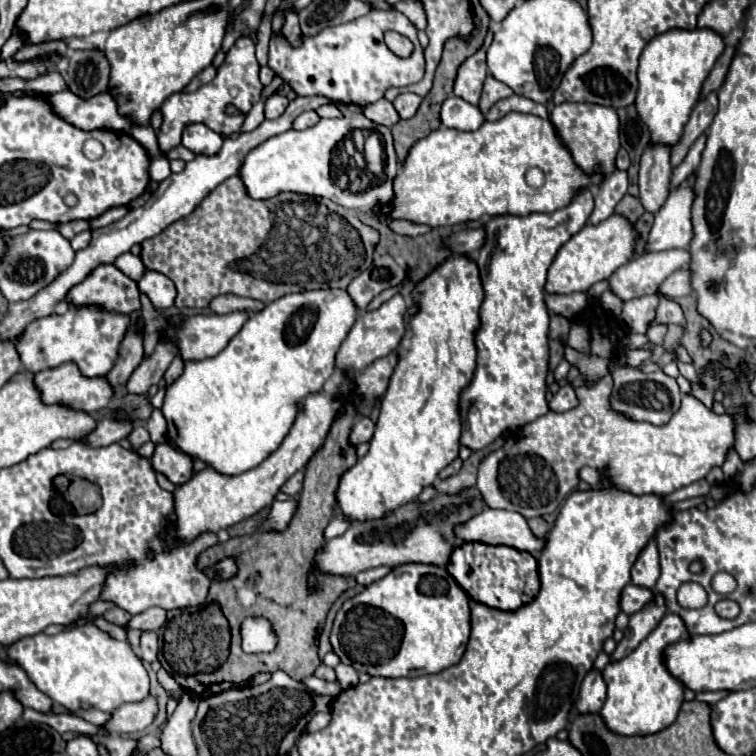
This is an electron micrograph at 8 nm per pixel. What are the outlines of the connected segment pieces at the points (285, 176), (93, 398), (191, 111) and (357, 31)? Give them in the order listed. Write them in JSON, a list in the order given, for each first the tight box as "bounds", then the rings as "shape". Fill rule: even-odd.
[{"bounds":[240,114,398,218],"shape":[[[346,114],[342,118],[320,118],[320,122],[316,126],[306,128],[302,132],[288,130],[284,134],[268,138],[266,142],[256,146],[244,158],[240,176],[244,180],[244,186],[248,188],[248,194],[252,198],[268,198],[268,196],[276,196],[276,192],[298,192],[298,194],[308,194],[308,196],[330,198],[332,202],[336,202],[344,208],[350,208],[350,210],[356,210],[362,214],[370,214],[376,218],[380,214],[384,214],[384,216],[390,214],[394,210],[392,182],[396,176],[396,168],[398,168],[396,156],[392,156],[392,168],[386,166],[388,178],[384,184],[368,188],[358,194],[352,194],[350,190],[340,190],[340,188],[350,188],[348,174],[344,174],[344,160],[352,160],[352,156],[354,156],[354,148],[352,148],[354,136],[348,136],[352,130],[370,130],[370,132],[378,132],[382,138],[388,138],[388,130],[384,130],[382,126],[370,124],[370,120],[364,118],[362,114]],[[338,142],[340,142],[340,148],[336,148]],[[334,148],[336,148],[336,152],[334,152]],[[330,164],[332,164],[332,176],[330,176]]]},{"bounds":[34,362,114,412],"shape":[[[64,362],[56,368],[36,372],[34,380],[36,380],[36,384],[42,392],[42,400],[46,404],[70,404],[76,410],[90,412],[90,410],[106,408],[114,398],[114,388],[112,388],[112,384],[108,382],[106,376],[94,376],[94,378],[84,376],[74,362]]]},{"bounds":[158,36,262,152],"shape":[[[240,36],[234,46],[228,50],[226,60],[222,62],[222,66],[216,72],[216,78],[204,86],[200,86],[196,92],[176,92],[172,94],[168,100],[164,100],[162,104],[162,126],[160,126],[160,134],[158,134],[158,146],[160,152],[170,152],[172,148],[180,146],[180,136],[182,130],[190,124],[206,124],[208,128],[212,128],[214,132],[222,134],[222,136],[232,136],[238,134],[246,114],[250,112],[250,108],[260,100],[262,94],[262,82],[258,78],[258,70],[260,64],[256,60],[256,44],[252,38],[248,36]],[[228,106],[236,106],[240,114],[226,114]]]},{"bounds":[268,10,424,106],"shape":[[[372,10],[366,16],[360,16],[348,24],[340,24],[340,26],[332,26],[332,28],[324,28],[324,32],[320,32],[314,38],[304,38],[300,48],[292,48],[284,36],[280,38],[270,38],[270,60],[268,66],[280,74],[284,78],[284,82],[288,82],[292,86],[292,90],[300,96],[312,96],[312,94],[322,94],[328,96],[332,100],[338,102],[354,102],[360,106],[372,104],[376,100],[380,100],[384,96],[384,92],[392,86],[408,86],[414,82],[420,82],[424,78],[424,50],[418,42],[416,36],[416,26],[398,10]],[[386,30],[396,30],[402,36],[406,36],[412,44],[414,44],[414,52],[408,58],[400,58],[396,56],[384,42],[384,32]]]}]

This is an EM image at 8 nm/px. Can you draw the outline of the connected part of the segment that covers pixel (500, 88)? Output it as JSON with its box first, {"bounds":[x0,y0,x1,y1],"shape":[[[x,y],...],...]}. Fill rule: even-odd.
{"bounds":[478,74,514,114],"shape":[[[488,74],[486,80],[484,80],[484,90],[482,90],[482,98],[480,98],[478,108],[486,114],[492,104],[496,104],[498,100],[508,98],[508,96],[512,96],[512,94],[514,94],[512,88],[508,88],[504,82],[498,82],[492,74]]]}

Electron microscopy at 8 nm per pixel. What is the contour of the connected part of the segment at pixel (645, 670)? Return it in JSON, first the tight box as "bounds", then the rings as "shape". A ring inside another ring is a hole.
{"bounds":[600,614,690,734],"shape":[[[666,614],[662,622],[640,642],[640,646],[622,660],[612,660],[604,668],[604,680],[608,686],[606,702],[600,710],[604,722],[616,734],[644,734],[658,732],[676,720],[676,714],[684,702],[684,684],[672,676],[666,666],[664,650],[680,640],[690,640],[690,632],[678,614]]]}

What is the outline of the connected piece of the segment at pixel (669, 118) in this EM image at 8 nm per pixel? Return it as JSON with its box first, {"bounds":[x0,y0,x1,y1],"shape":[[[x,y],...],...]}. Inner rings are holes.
{"bounds":[636,28,724,146],"shape":[[[672,28],[648,42],[640,56],[640,88],[636,94],[636,108],[642,122],[650,128],[652,142],[664,142],[670,146],[678,142],[682,128],[698,100],[702,82],[710,74],[716,58],[724,52],[724,48],[724,38],[710,28]]]}

